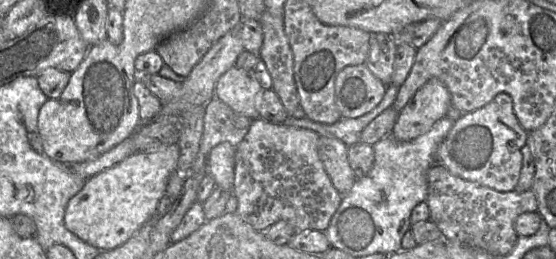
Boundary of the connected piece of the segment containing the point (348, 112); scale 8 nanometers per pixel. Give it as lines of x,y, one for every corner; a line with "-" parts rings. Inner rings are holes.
366,64
344,67
335,80
335,101
342,118
357,118
373,110
382,100
387,86
376,78

